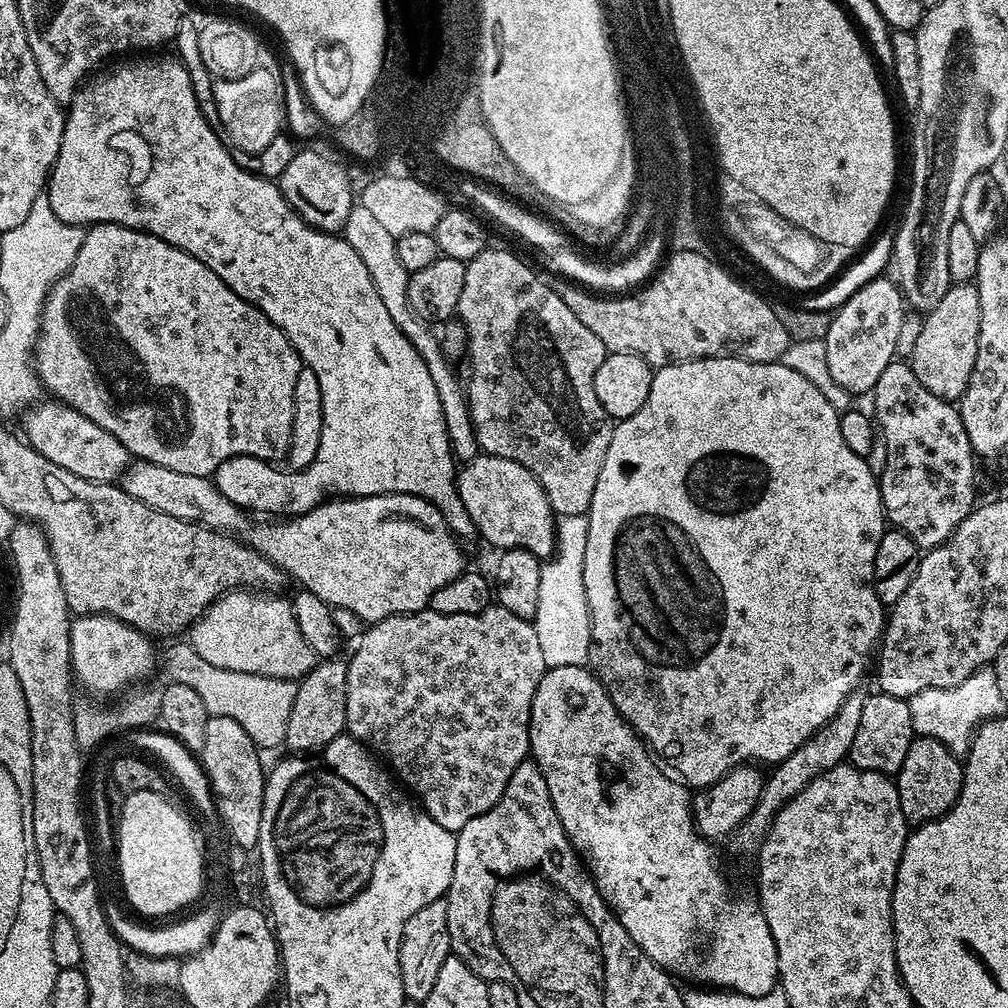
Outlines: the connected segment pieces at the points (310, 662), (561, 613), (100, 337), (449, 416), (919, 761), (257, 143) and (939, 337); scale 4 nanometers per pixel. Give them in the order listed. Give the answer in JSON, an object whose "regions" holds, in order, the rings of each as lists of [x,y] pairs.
{"regions":[[[[237,590],[228,592],[215,600],[207,612],[192,625],[186,640],[193,650],[206,659],[211,667],[222,670],[245,672],[252,675],[264,675],[274,679],[299,681],[310,669],[315,668],[318,657],[314,650],[302,638],[298,630],[298,618],[294,618],[291,599],[276,596],[280,594],[261,594],[256,590]]],[[[559,517],[556,526],[556,551],[540,565],[542,583],[538,586],[538,610],[534,617],[545,669],[558,666],[585,667],[592,645],[592,615],[584,585],[584,551],[588,537],[588,518]]],[[[93,224],[84,233],[84,241],[66,274],[60,277],[40,311],[40,331],[36,333],[34,345],[34,371],[41,385],[53,392],[55,399],[69,404],[86,418],[90,418],[102,430],[114,434],[122,446],[126,446],[129,457],[140,462],[166,466],[166,470],[178,470],[178,474],[198,474],[211,477],[226,462],[235,456],[253,456],[269,462],[279,461],[279,456],[288,452],[292,440],[292,423],[296,420],[296,387],[300,384],[302,361],[296,347],[288,341],[286,334],[262,310],[247,304],[210,266],[198,262],[190,253],[170,246],[162,238],[139,228],[127,228],[121,224]]],[[[359,204],[353,205],[342,235],[347,243],[354,247],[354,252],[358,254],[358,258],[361,258],[370,271],[371,280],[374,281],[375,289],[378,290],[378,296],[385,303],[386,310],[394,319],[395,325],[410,338],[411,344],[418,350],[423,361],[426,362],[427,370],[430,371],[430,378],[433,379],[435,389],[438,390],[439,401],[442,402],[452,455],[459,463],[468,463],[476,455],[479,455],[480,451],[476,432],[473,430],[472,420],[469,418],[466,392],[461,381],[459,384],[449,366],[451,363],[444,354],[439,337],[434,336],[429,329],[431,327],[425,321],[420,320],[418,316],[413,314],[408,300],[408,277],[410,274],[402,266],[401,259],[398,258],[397,239],[385,230],[367,208]]],[[[917,735],[910,742],[906,762],[902,762],[894,779],[898,798],[902,802],[902,814],[908,819],[909,825],[919,826],[945,816],[956,804],[964,785],[964,765],[961,757],[951,752],[942,741]]],[[[256,67],[240,79],[217,79],[212,86],[210,104],[211,107],[216,107],[217,121],[215,120],[215,123],[218,125],[223,139],[237,153],[259,154],[281,133],[284,126],[282,86],[275,81],[275,77],[267,73],[265,67]]],[[[975,283],[945,287],[941,300],[923,318],[924,325],[912,344],[910,363],[914,374],[930,394],[938,394],[938,398],[949,402],[959,401],[970,382],[974,358],[978,358],[978,330],[982,314]]]]}

